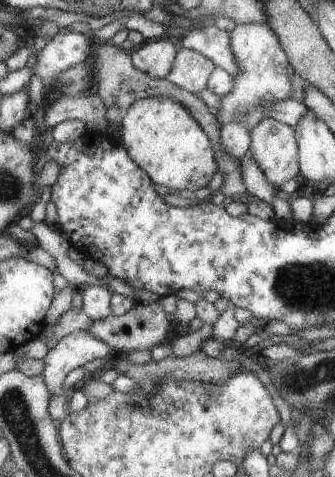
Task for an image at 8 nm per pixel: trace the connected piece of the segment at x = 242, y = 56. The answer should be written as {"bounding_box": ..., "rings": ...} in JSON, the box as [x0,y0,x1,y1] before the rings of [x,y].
{"bounding_box":[211,24,297,132],"rings":[[[238,24],[231,32],[231,48],[235,51],[235,58],[239,62],[239,68],[243,70],[239,76],[233,76],[233,88],[223,96],[220,96],[220,107],[212,108],[211,112],[218,116],[221,128],[229,122],[245,122],[249,126],[249,130],[253,132],[255,126],[259,126],[259,122],[272,118],[271,106],[277,102],[285,102],[291,100],[291,93],[297,88],[296,71],[290,56],[286,50],[283,50],[282,42],[279,42],[279,35],[270,24]]]}

